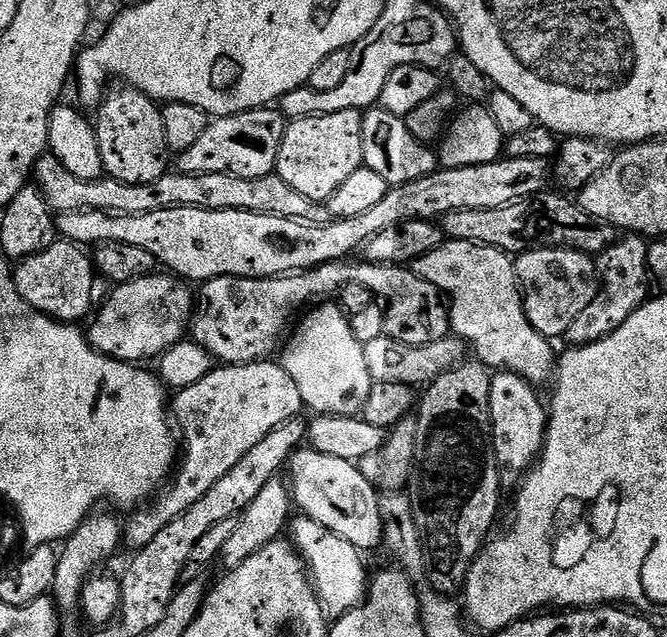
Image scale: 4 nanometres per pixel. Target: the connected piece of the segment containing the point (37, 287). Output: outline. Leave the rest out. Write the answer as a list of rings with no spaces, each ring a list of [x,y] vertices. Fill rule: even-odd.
[[[60,238],[36,256],[19,261],[14,268],[14,279],[20,297],[43,316],[61,322],[80,322],[88,311],[93,311],[90,290],[97,278],[93,257],[84,252],[87,251],[81,245]]]

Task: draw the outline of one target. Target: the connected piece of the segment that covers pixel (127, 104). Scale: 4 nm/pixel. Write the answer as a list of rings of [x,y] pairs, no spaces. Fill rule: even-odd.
[[[113,87],[105,95],[94,116],[104,176],[109,180],[117,180],[120,184],[130,186],[158,182],[158,178],[162,178],[170,168],[166,130],[162,130],[161,105],[137,88],[119,87],[116,89]]]

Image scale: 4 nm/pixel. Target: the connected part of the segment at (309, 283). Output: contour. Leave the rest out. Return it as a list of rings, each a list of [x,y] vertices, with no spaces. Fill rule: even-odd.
[[[333,262],[311,268],[309,272],[261,280],[227,276],[203,281],[201,288],[204,289],[201,290],[200,296],[198,292],[198,303],[190,324],[191,339],[195,340],[198,346],[205,348],[213,361],[224,366],[267,360],[277,355],[286,333],[297,319],[296,311],[303,304],[311,305],[313,302],[335,297],[340,289],[354,284],[361,284],[373,297],[381,296],[376,298],[382,301],[384,309],[385,336],[398,342],[406,342],[406,346],[426,346],[449,335],[450,308],[444,293],[423,280],[411,267],[352,263]]]

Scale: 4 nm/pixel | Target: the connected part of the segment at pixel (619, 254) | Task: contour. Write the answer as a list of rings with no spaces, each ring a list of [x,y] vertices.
[[[624,234],[617,238],[607,250],[595,257],[600,289],[597,291],[594,302],[590,302],[590,306],[586,306],[586,310],[582,310],[582,314],[578,314],[578,319],[570,325],[570,330],[566,330],[563,339],[571,347],[581,348],[614,334],[614,330],[618,330],[618,326],[622,326],[622,322],[626,322],[630,314],[637,312],[646,303],[650,296],[648,246],[649,241],[645,237]]]

